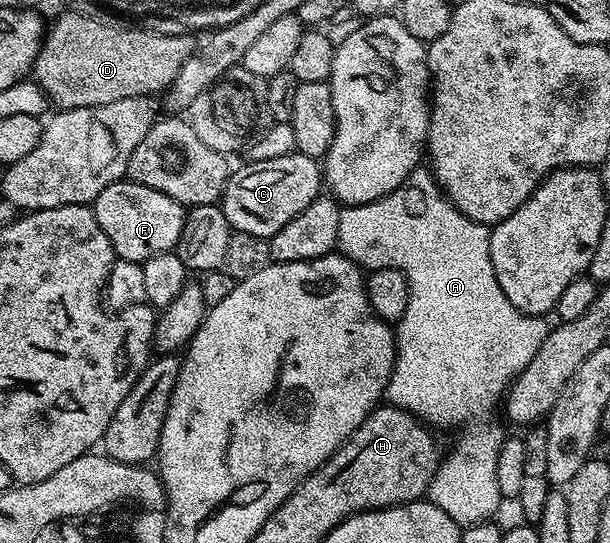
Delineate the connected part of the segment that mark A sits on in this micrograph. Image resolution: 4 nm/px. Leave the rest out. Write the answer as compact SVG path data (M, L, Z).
M417 169L406 177L406 181L398 189L386 193L386 197L378 197L378 201L370 201L366 205L354 205L344 207L340 212L340 224L338 225L338 241L336 242L339 254L345 255L350 261L354 261L365 272L377 271L378 269L398 269L406 277L410 285L410 301L406 301L406 313L400 318L400 322L395 324L396 332L396 360L394 369L388 378L388 389L386 399L391 406L400 407L403 411L408 411L415 415L417 419L431 425L433 428L439 427L468 427L460 435L460 440L452 447L452 452L445 454L440 461L440 467L434 473L432 484L428 487L427 498L442 513L446 513L454 522L467 525L470 523L482 523L493 518L492 514L502 506L500 490L498 489L498 449L504 444L506 432L496 423L488 423L488 418L501 406L502 400L512 381L530 365L534 353L546 341L550 330L550 323L547 318L538 315L527 315L522 313L514 305L510 305L510 297L502 293L502 285L498 285L498 277L494 277L494 265L490 261L490 231L485 224L478 221L470 221L459 209L451 203L443 191L440 190L436 179L432 176L431 170Z

